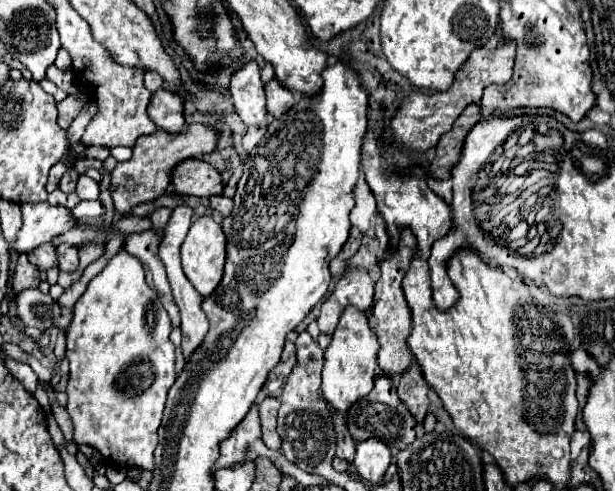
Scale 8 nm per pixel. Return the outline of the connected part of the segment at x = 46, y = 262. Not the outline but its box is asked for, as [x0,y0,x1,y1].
[29,242,59,270]

